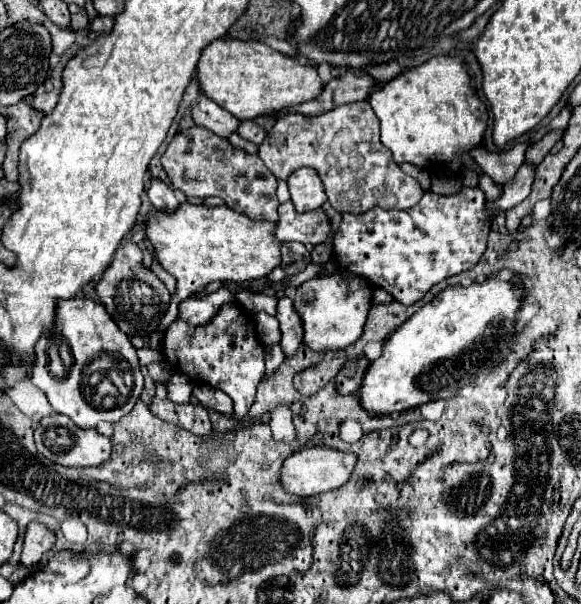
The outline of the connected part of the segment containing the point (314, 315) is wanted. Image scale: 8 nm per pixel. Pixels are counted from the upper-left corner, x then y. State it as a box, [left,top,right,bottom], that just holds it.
[294,271,374,353]

